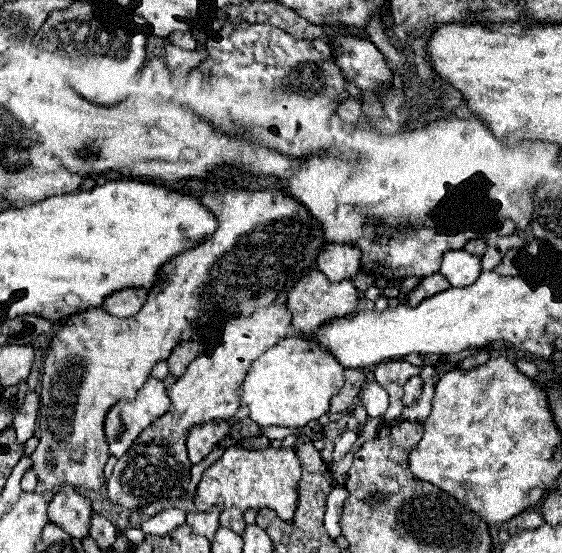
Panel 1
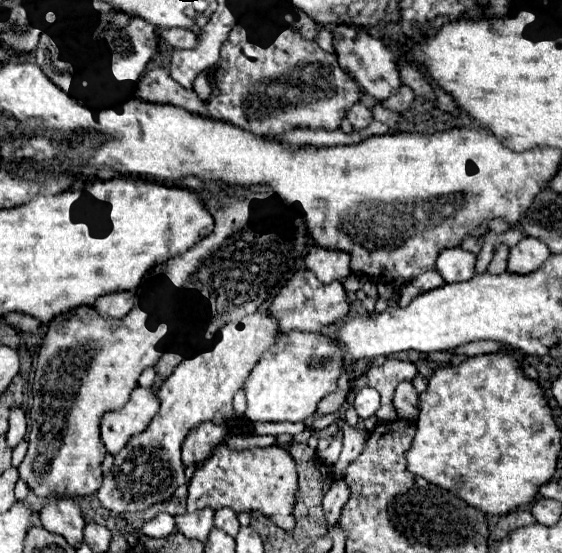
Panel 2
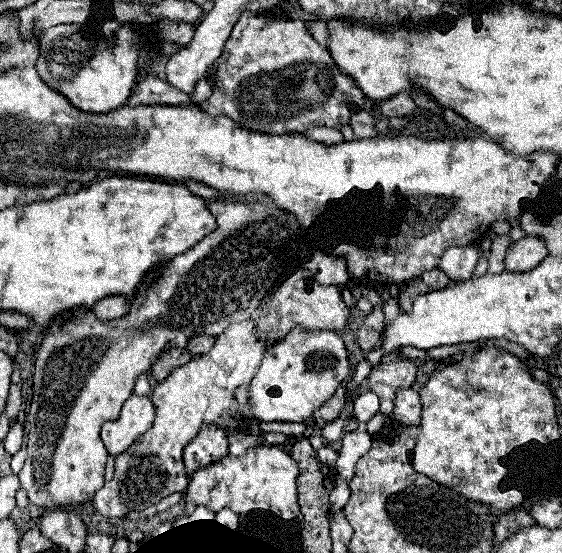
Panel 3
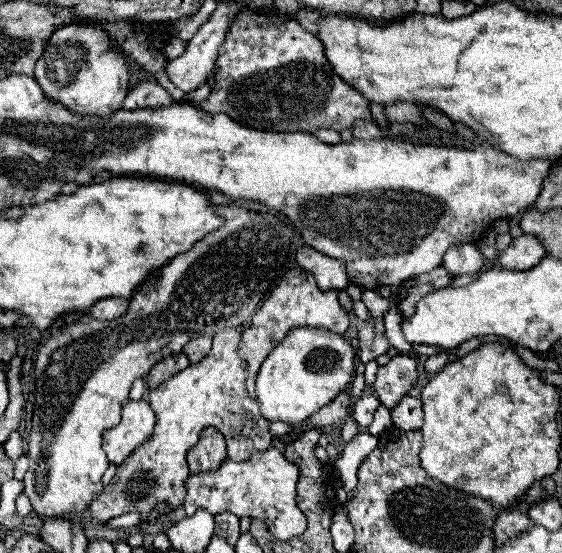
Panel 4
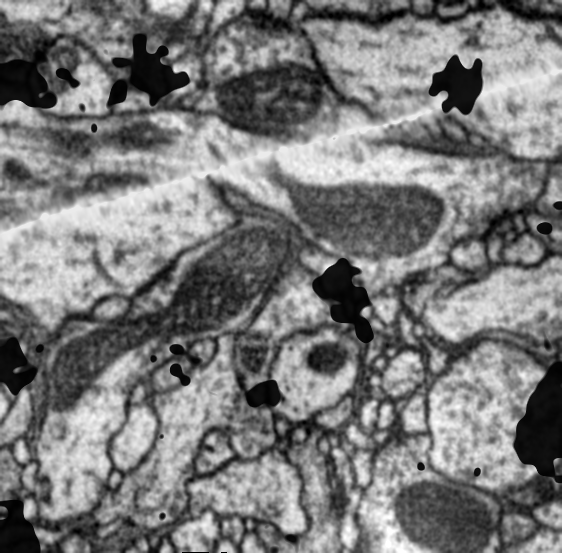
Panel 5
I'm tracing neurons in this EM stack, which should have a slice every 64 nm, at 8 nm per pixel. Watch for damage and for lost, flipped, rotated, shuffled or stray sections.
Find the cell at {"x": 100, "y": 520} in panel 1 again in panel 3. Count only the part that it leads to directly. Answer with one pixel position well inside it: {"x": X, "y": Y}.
{"x": 100, "y": 547}

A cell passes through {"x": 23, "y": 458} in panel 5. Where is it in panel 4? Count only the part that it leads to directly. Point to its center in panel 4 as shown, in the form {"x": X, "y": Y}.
{"x": 14, "y": 447}

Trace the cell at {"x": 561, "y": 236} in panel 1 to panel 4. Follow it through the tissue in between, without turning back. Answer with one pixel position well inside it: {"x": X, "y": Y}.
{"x": 561, "y": 233}

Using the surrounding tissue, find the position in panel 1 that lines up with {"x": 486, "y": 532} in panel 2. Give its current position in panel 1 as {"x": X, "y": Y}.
{"x": 493, "y": 534}

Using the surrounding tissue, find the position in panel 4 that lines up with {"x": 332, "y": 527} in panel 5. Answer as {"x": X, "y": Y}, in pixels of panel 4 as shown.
{"x": 327, "y": 529}

